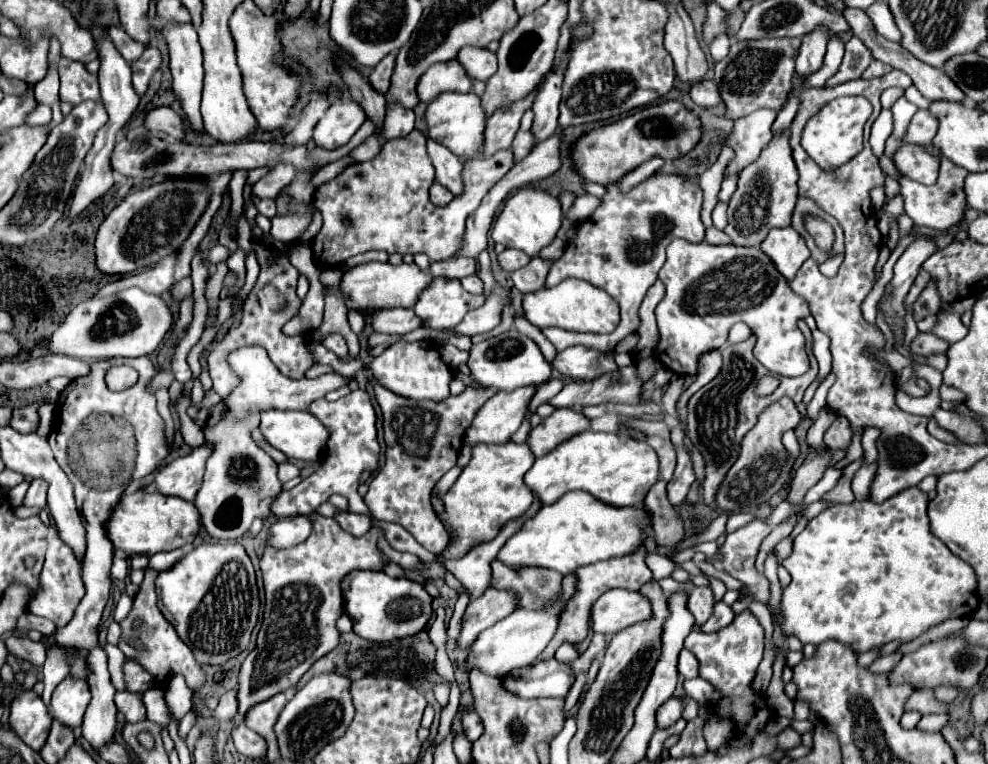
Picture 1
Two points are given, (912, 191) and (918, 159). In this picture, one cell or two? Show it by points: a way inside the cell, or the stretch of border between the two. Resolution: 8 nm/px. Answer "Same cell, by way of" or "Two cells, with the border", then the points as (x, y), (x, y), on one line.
Two cells, with the border (897, 172), (904, 172), (904, 174), (907, 174), (907, 177), (923, 185), (934, 185), (938, 177), (940, 161), (934, 155), (929, 155), (921, 146)

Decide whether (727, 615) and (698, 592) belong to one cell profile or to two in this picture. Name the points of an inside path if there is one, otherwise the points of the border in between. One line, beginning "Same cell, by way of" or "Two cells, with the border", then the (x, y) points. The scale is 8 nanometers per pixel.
Two cells, with the border (696, 625), (702, 625), (703, 623), (705, 623), (705, 621), (707, 621), (707, 619), (710, 619), (712, 617), (714, 606), (716, 605), (716, 603)

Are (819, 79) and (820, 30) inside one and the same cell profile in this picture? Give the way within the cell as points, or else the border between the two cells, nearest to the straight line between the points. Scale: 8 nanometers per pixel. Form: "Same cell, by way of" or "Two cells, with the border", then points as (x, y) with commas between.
Two cells, with the border (806, 78), (817, 73), (823, 66), (830, 34)

